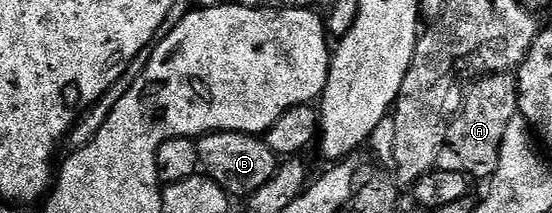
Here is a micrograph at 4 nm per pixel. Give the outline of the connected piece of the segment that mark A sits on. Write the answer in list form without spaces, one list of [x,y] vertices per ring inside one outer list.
[[[494,72],[492,76],[480,77],[468,91],[464,93],[459,111],[448,121],[447,147],[459,154],[464,171],[474,181],[485,182],[495,174],[499,166],[499,150],[503,146],[507,125],[511,118],[519,115],[517,77],[508,72]]]

